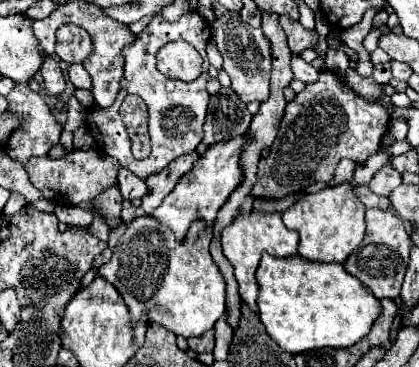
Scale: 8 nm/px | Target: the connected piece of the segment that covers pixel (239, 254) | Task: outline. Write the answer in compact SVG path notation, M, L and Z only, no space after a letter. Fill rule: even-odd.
M250 211L248 215L240 215L232 225L228 225L222 231L222 251L234 267L234 275L236 275L236 281L240 285L242 301L250 307L250 311L254 315L258 315L258 307L256 307L256 299L258 299L256 269L258 269L258 263L260 263L260 255L264 251L274 255L274 257L298 255L298 233L288 229L282 223L280 213L254 213L254 211Z

